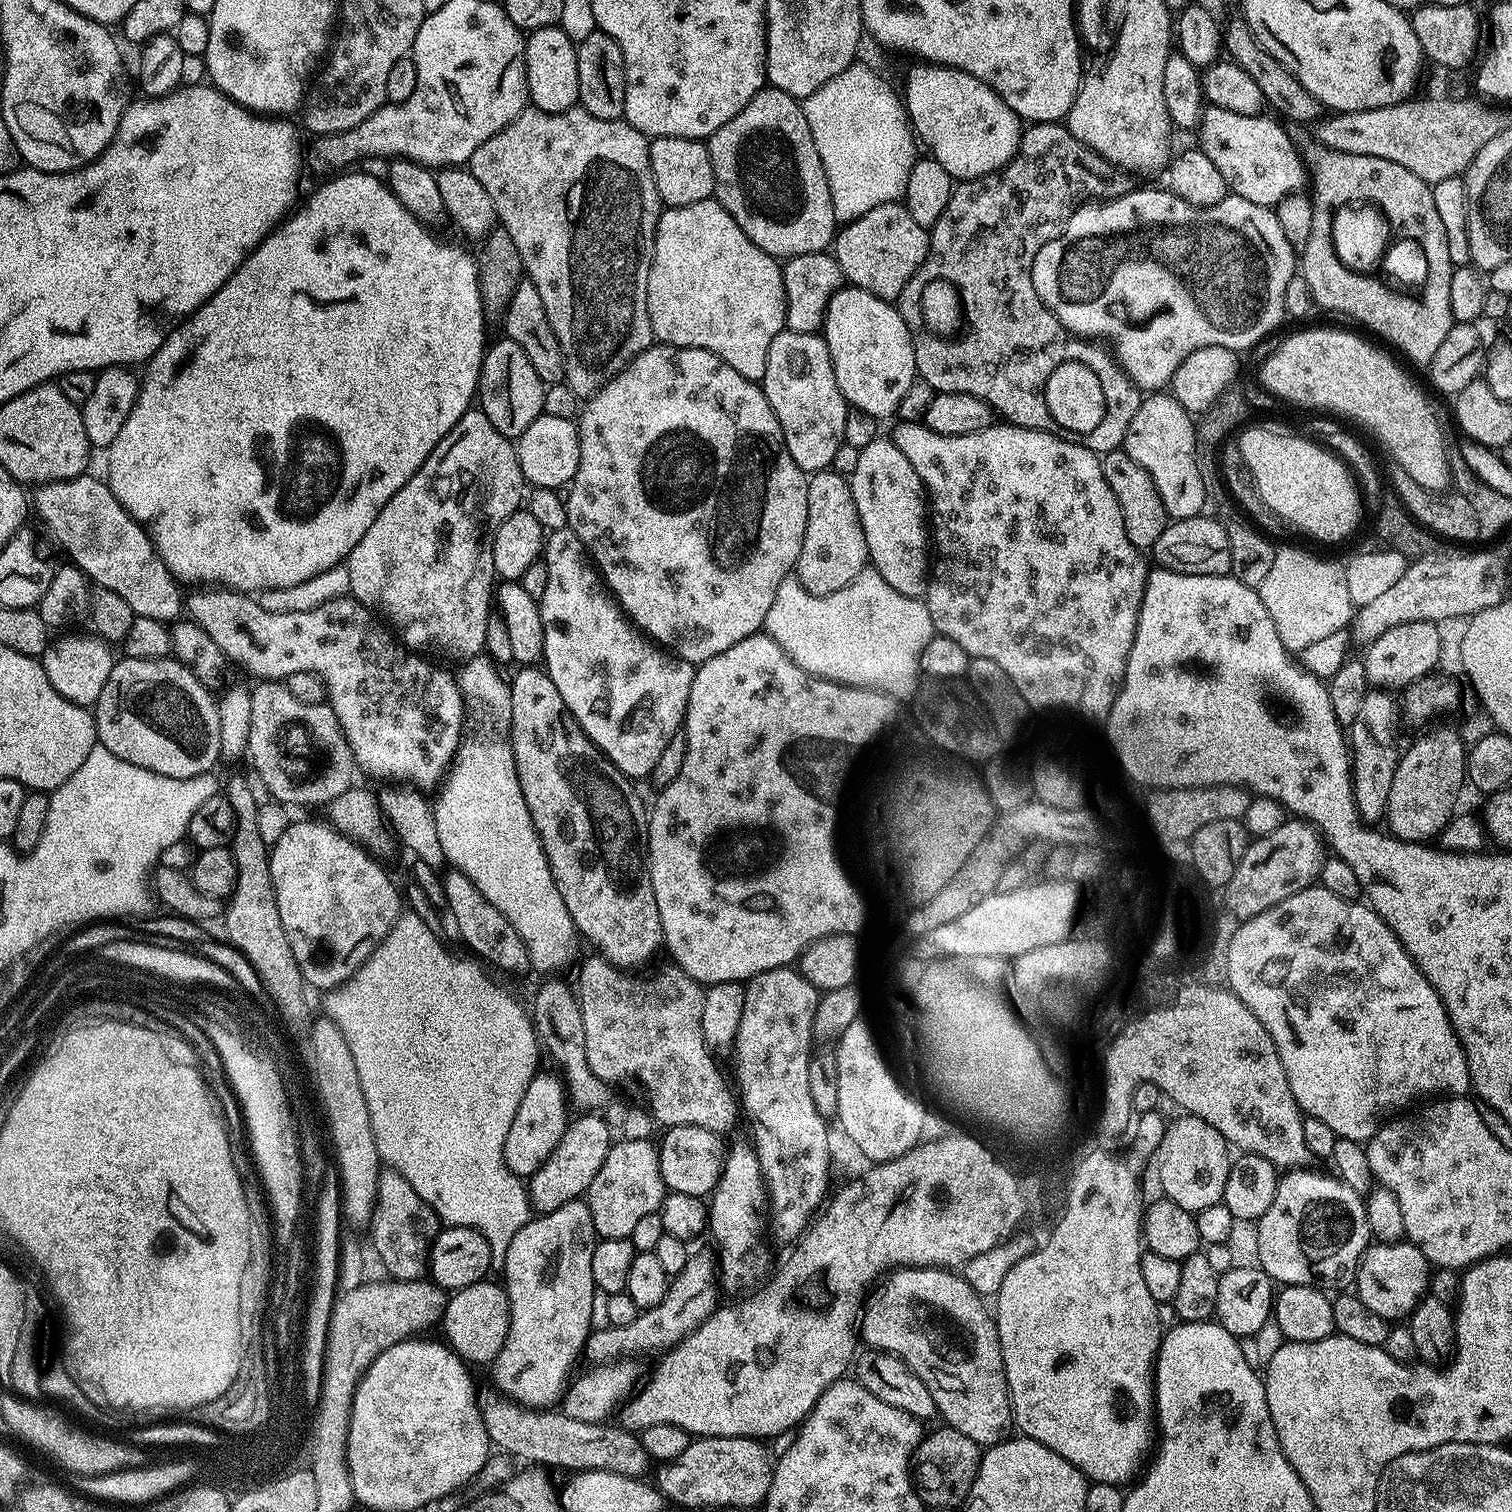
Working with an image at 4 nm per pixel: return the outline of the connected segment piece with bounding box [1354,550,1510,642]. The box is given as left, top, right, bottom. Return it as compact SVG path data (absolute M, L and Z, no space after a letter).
M1432 552L1429 556L1415 557L1408 569L1374 602L1359 605L1355 625L1359 625L1365 641L1377 640L1390 626L1402 622L1431 620L1445 622L1459 616L1471 618L1490 606L1498 606L1509 599L1508 564L1496 552Z

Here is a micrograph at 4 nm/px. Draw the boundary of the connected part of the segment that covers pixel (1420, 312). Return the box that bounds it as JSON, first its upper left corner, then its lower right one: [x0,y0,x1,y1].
[1298,150,1452,366]

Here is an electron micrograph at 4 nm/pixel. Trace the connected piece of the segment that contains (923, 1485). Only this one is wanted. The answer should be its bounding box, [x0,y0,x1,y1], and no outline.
[910,1426,982,1509]

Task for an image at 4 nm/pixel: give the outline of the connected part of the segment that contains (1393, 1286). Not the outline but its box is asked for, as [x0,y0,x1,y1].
[1354,1242,1429,1322]

